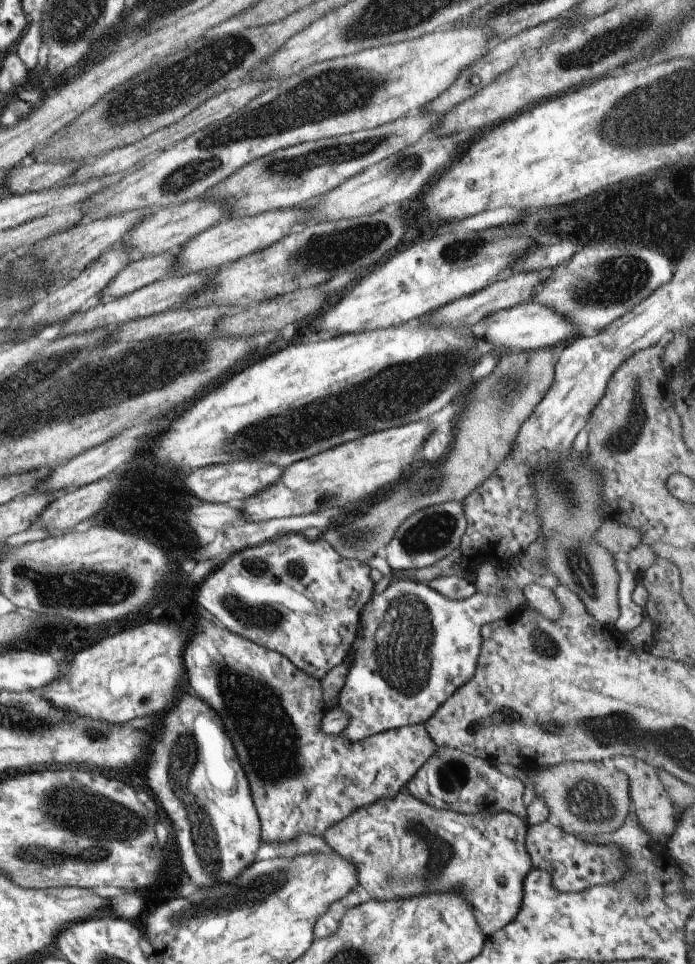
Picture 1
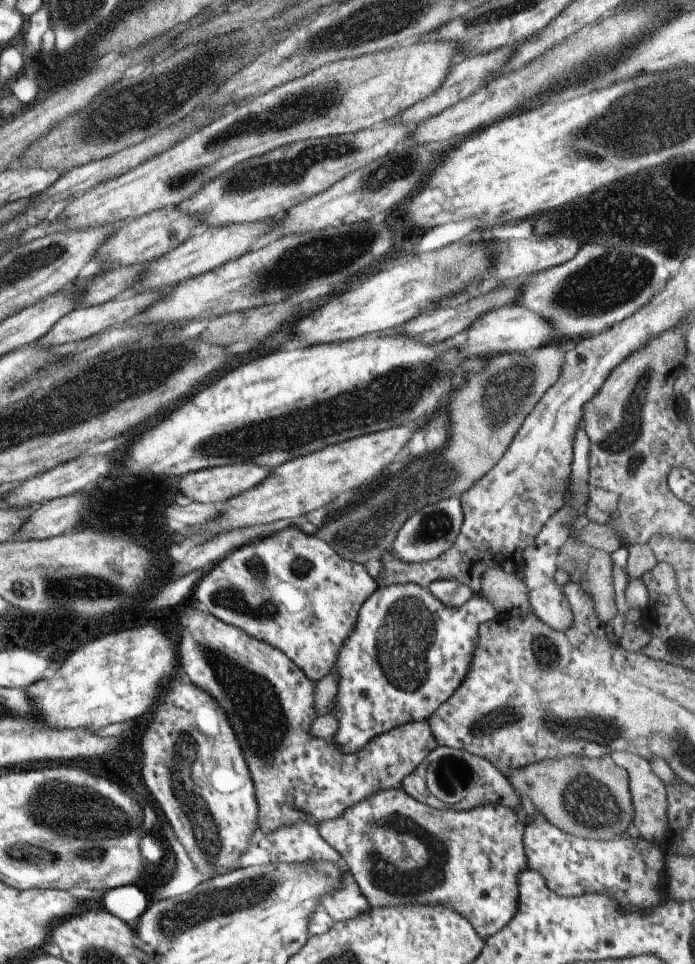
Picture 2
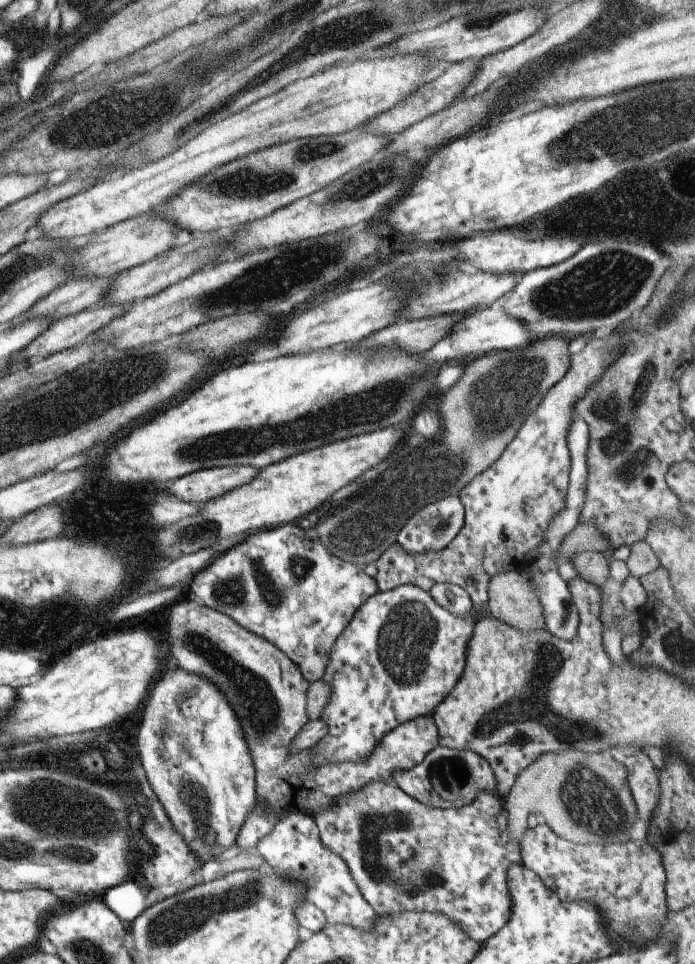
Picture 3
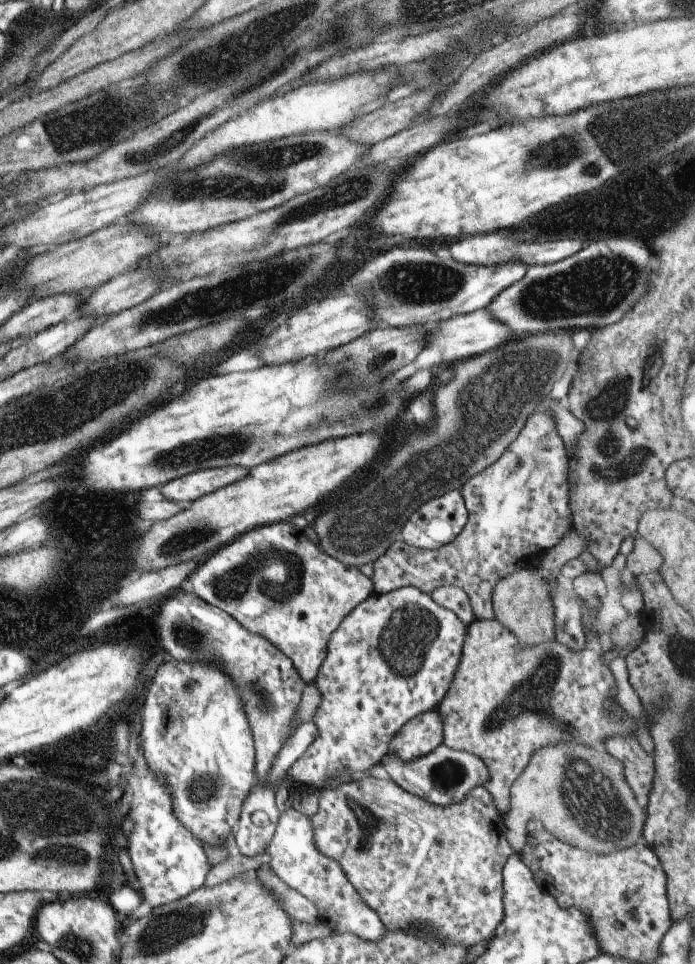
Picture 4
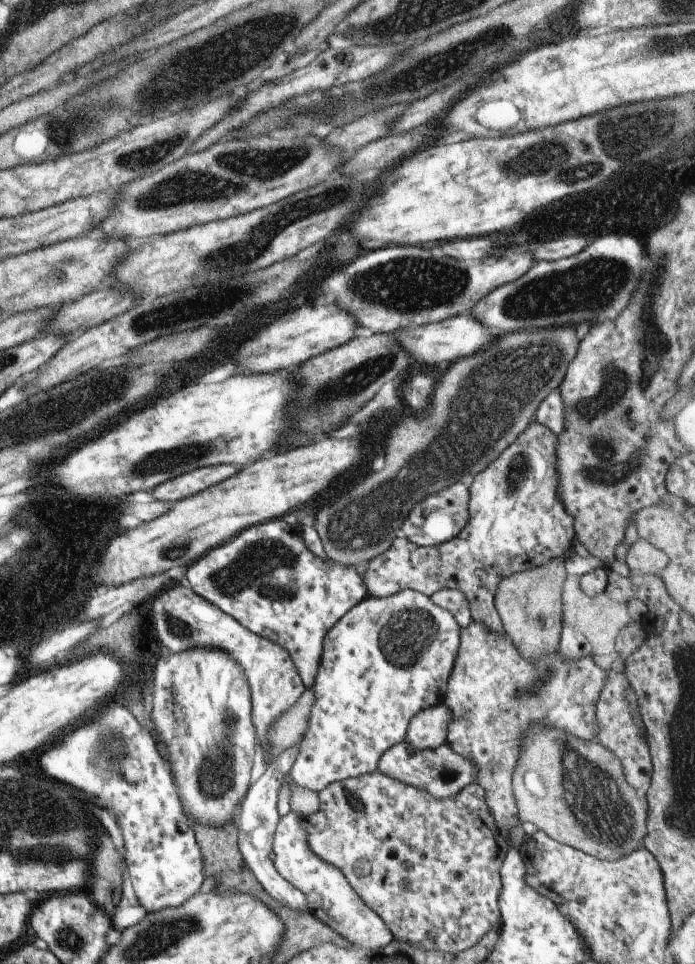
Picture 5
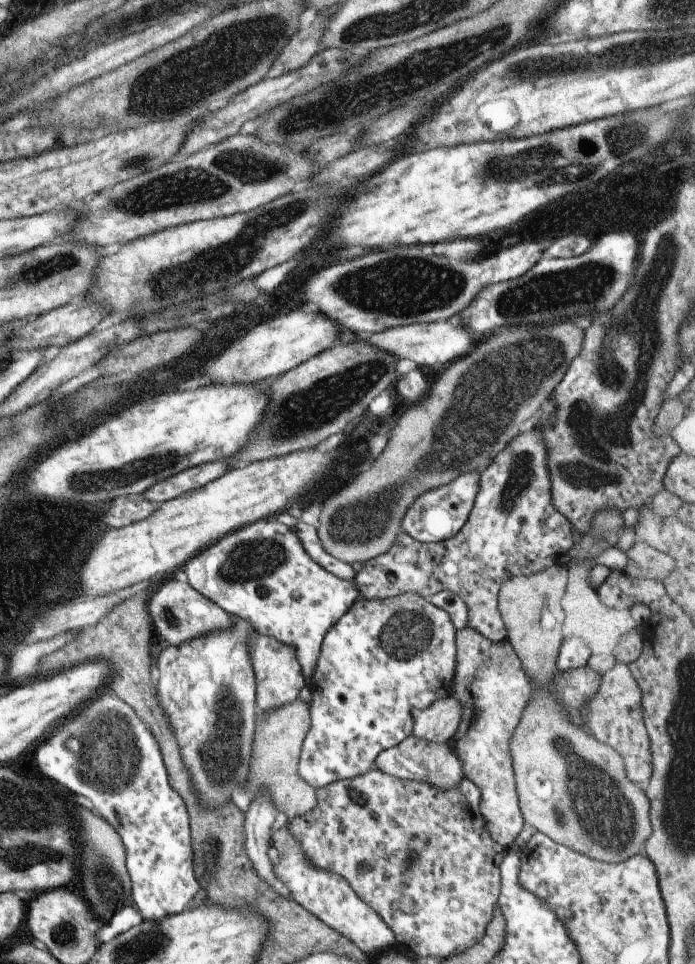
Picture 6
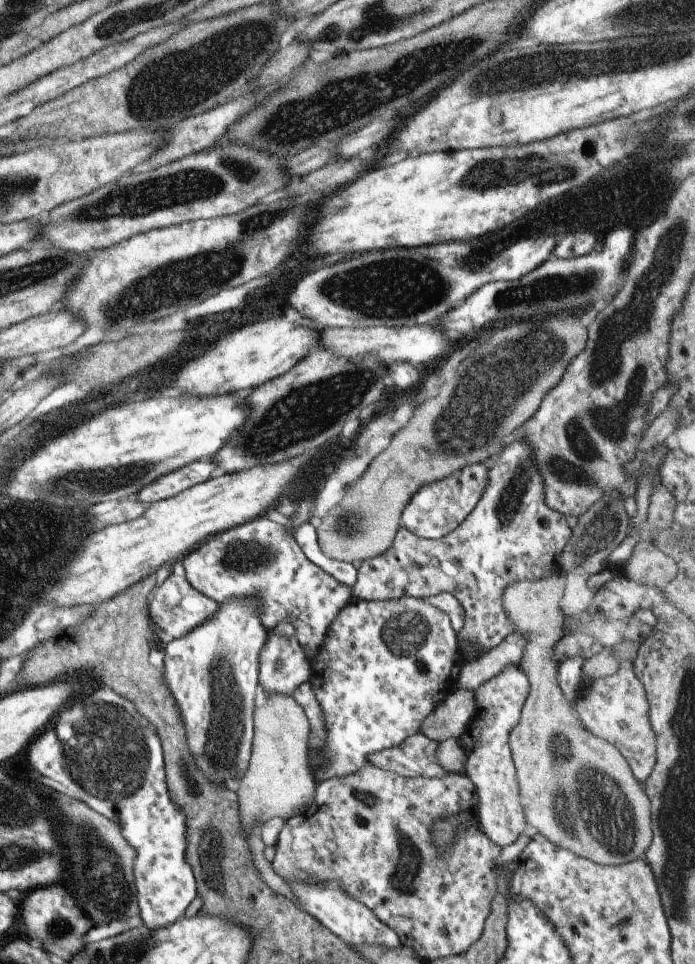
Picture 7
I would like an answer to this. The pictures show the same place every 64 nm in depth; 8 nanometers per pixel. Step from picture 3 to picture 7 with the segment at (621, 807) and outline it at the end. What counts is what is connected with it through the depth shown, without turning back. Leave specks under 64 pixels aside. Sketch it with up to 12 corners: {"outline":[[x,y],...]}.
{"outline":[[565,575],[513,582],[530,685],[507,734],[524,820],[603,866],[644,860],[651,802],[557,686]]}

